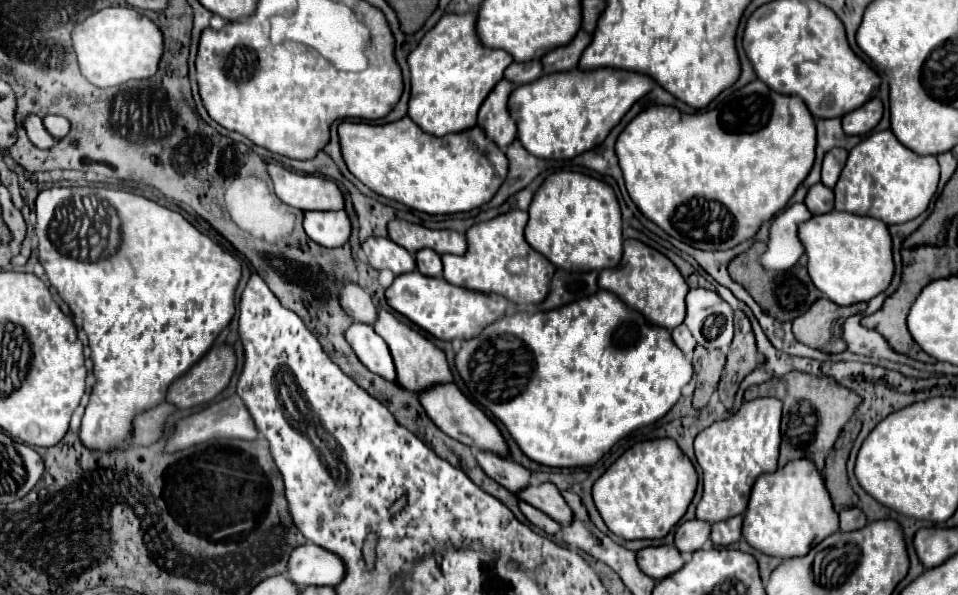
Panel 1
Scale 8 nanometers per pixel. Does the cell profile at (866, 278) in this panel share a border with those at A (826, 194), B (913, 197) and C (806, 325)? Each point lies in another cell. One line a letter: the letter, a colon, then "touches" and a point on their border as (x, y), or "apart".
A: touches (824, 213)
B: touches (862, 215)
C: touches (835, 302)

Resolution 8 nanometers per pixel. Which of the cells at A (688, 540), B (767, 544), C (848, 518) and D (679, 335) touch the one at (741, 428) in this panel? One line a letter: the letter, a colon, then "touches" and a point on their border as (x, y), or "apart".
A: touches (703, 520)
B: touches (753, 486)
C: apart
D: apart

